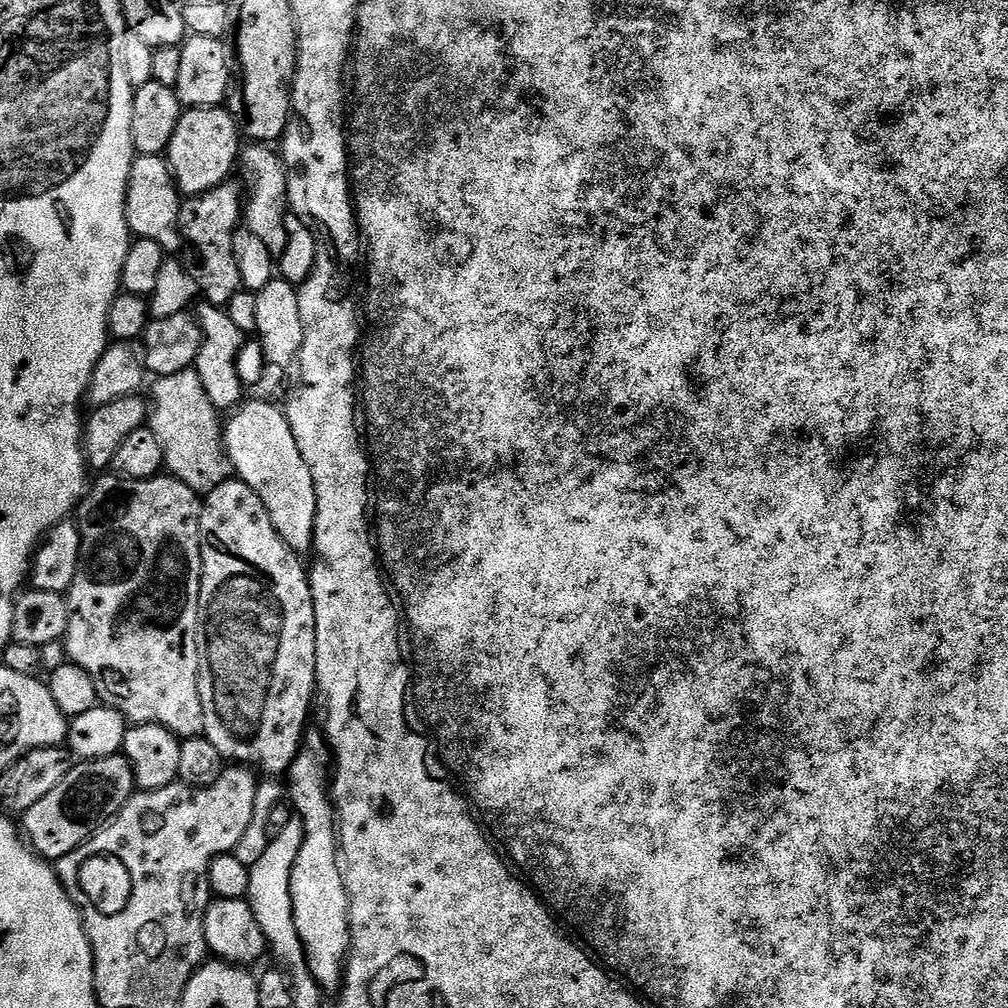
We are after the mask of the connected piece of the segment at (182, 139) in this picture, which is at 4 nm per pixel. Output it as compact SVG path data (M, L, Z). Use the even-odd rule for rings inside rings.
M227 107L189 108L181 115L178 130L174 130L174 138L170 138L166 159L181 193L185 197L200 196L231 177L228 175L231 174L232 167L237 167L241 152L240 130Z

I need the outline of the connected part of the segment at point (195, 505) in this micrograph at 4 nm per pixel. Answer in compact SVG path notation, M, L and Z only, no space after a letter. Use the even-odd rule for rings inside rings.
M111 474L105 480L91 485L84 493L74 516L78 521L82 550L78 562L78 574L66 593L70 610L70 626L62 641L68 651L69 661L77 664L94 682L96 699L103 707L113 708L123 714L129 725L157 724L170 730L175 736L200 736L204 731L202 698L198 690L200 677L200 655L198 654L198 598L200 597L200 575L202 574L202 554L200 553L200 510L201 497L190 486L186 486L171 474L151 476L148 480L130 480L119 474Z

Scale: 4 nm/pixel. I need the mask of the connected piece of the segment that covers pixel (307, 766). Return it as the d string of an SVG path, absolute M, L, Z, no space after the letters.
M305 731L300 752L294 758L286 773L286 792L290 797L295 815L304 823L304 841L298 858L294 858L294 870L290 878L290 894L294 906L294 926L298 926L298 938L304 947L304 960L308 963L310 974L325 993L335 993L344 978L344 965L348 959L348 947L352 944L350 918L348 917L348 895L344 885L342 861L338 851L338 829L336 810L330 795L330 749L321 733Z

